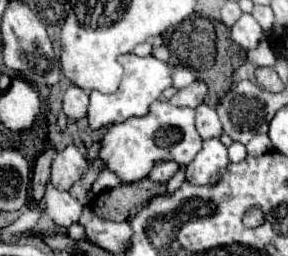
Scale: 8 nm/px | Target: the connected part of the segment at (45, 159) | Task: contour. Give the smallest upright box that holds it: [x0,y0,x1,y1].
[32,149,54,203]

